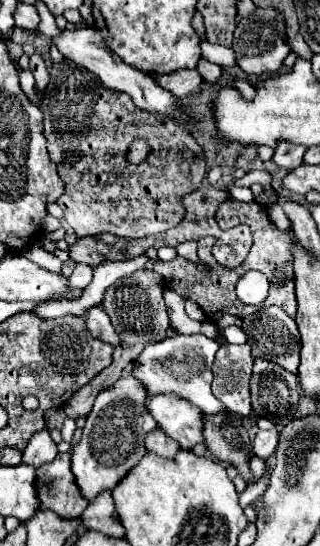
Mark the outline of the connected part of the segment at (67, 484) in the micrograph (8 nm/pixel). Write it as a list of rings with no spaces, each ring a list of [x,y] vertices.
[[[57,454],[57,458],[51,464],[37,468],[37,500],[39,500],[37,510],[53,510],[61,518],[73,520],[73,518],[81,516],[87,502],[83,502],[83,498],[77,490],[77,484],[73,482],[69,458],[71,458],[71,454]]]

